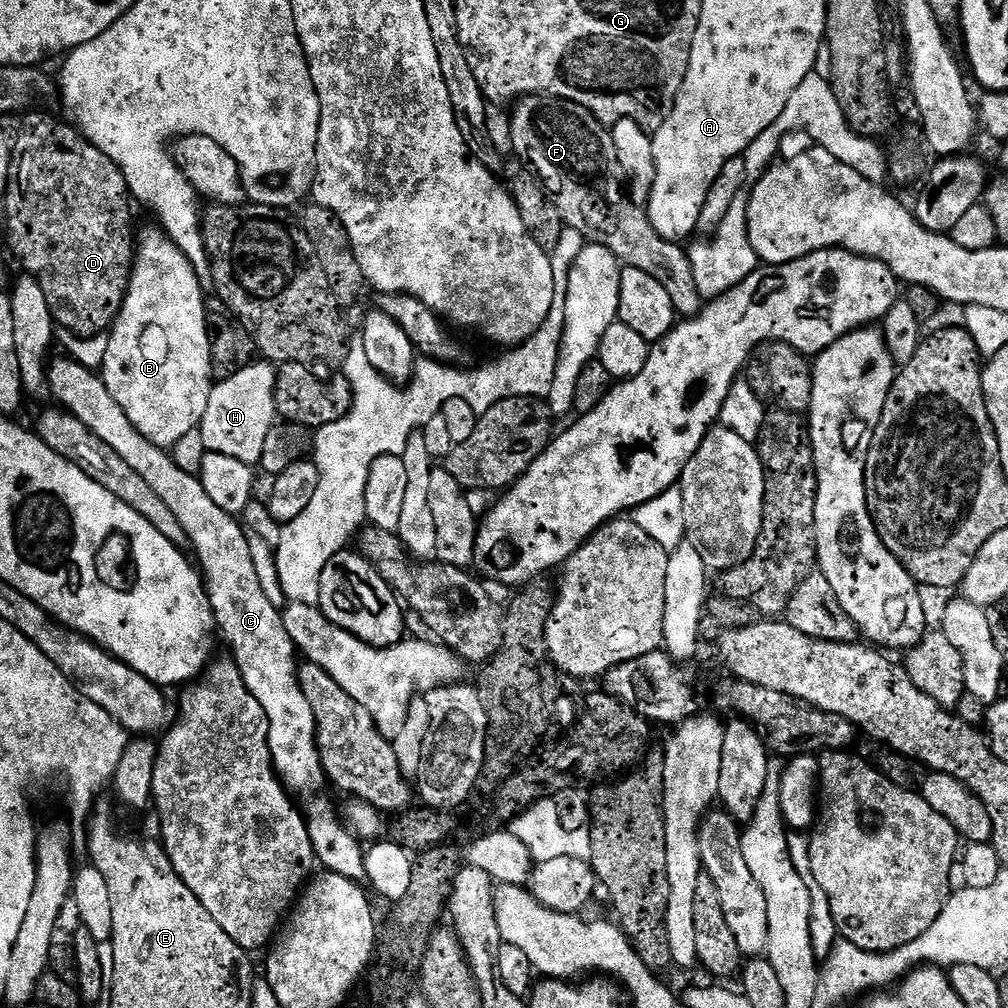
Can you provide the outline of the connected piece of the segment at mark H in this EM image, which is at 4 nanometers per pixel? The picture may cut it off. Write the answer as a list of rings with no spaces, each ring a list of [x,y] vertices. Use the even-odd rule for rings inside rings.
[[[268,362],[247,364],[238,374],[227,376],[226,379],[213,383],[210,402],[206,402],[206,414],[200,420],[200,433],[206,442],[209,452],[230,454],[247,464],[256,466],[261,463],[265,446],[272,436],[272,423],[277,423],[276,414],[276,374],[277,369]]]

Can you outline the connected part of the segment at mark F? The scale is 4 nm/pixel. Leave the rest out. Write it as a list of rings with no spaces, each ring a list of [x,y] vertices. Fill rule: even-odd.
[[[521,96],[511,105],[513,150],[517,157],[532,163],[535,173],[548,196],[558,206],[565,225],[573,232],[586,234],[587,239],[603,248],[609,248],[621,265],[646,270],[658,282],[666,286],[670,302],[674,302],[677,317],[691,318],[699,314],[702,297],[698,282],[694,282],[694,266],[690,266],[687,251],[675,240],[667,240],[654,230],[648,220],[648,213],[628,196],[622,162],[618,162],[618,150],[614,150],[611,131],[597,120],[591,107],[580,105],[576,100],[559,100],[557,96]]]

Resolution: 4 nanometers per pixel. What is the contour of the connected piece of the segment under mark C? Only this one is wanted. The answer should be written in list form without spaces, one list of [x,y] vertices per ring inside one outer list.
[[[76,358],[55,360],[53,359],[48,364],[48,384],[51,395],[56,395],[61,400],[57,401],[67,411],[77,416],[94,434],[98,434],[98,438],[102,438],[108,446],[113,448],[120,458],[125,459],[138,474],[142,474],[142,478],[146,478],[146,482],[153,487],[158,498],[162,498],[170,506],[170,510],[178,518],[178,522],[188,535],[191,548],[196,550],[197,557],[195,556],[195,559],[198,561],[199,571],[202,573],[202,579],[208,590],[208,601],[212,606],[212,612],[216,615],[216,622],[222,631],[223,639],[224,636],[228,639],[228,644],[232,647],[233,652],[231,655],[236,661],[246,686],[251,690],[252,696],[258,698],[258,702],[266,710],[268,745],[272,751],[272,762],[277,773],[286,780],[288,776],[287,783],[289,785],[292,783],[296,788],[322,787],[324,780],[326,781],[326,773],[324,763],[320,760],[320,751],[316,745],[314,710],[310,710],[310,702],[306,700],[306,694],[302,692],[300,685],[298,659],[296,660],[298,649],[286,630],[281,609],[279,607],[276,609],[272,605],[274,604],[273,597],[267,596],[263,592],[258,572],[254,566],[256,552],[253,541],[248,541],[243,526],[236,521],[239,519],[233,513],[222,510],[222,506],[218,506],[210,498],[210,494],[206,494],[206,490],[201,486],[197,477],[186,474],[186,470],[178,470],[178,466],[165,449],[154,446],[154,442],[142,438],[142,434],[138,434],[138,430],[134,430],[130,418],[126,418],[126,410],[122,410],[122,406],[118,406],[118,402],[114,402],[110,390],[106,390],[103,379],[97,373],[95,376],[92,373],[95,371],[87,363]]]

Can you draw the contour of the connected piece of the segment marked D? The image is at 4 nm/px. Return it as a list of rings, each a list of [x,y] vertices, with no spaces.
[[[25,115],[23,117],[24,125],[20,128],[20,133],[17,134],[17,136],[14,136],[14,151],[12,154],[12,166],[13,166],[13,173],[9,179],[8,187],[6,189],[6,195],[8,195],[8,201],[5,202],[4,208],[6,211],[8,211],[8,240],[10,243],[12,243],[12,252],[14,255],[17,256],[18,259],[21,260],[22,263],[24,263],[24,270],[27,273],[30,273],[31,275],[35,276],[36,280],[40,285],[42,286],[44,293],[46,294],[46,302],[50,306],[50,310],[52,311],[52,318],[53,321],[57,325],[60,324],[62,327],[65,328],[68,332],[73,332],[76,336],[92,336],[88,338],[96,338],[99,336],[96,336],[101,332],[101,334],[107,333],[109,329],[111,329],[112,325],[116,322],[116,315],[120,313],[122,310],[122,306],[124,305],[124,299],[126,298],[126,294],[128,293],[128,281],[132,278],[132,266],[134,263],[134,232],[132,236],[132,208],[134,209],[134,201],[128,191],[128,181],[129,177],[124,173],[123,170],[121,170],[120,167],[117,166],[117,164],[112,161],[110,158],[106,158],[106,154],[102,154],[102,150],[98,150],[91,142],[88,141],[88,137],[84,134],[81,134],[71,123],[63,124],[60,120],[55,120],[52,116],[28,116]]]

